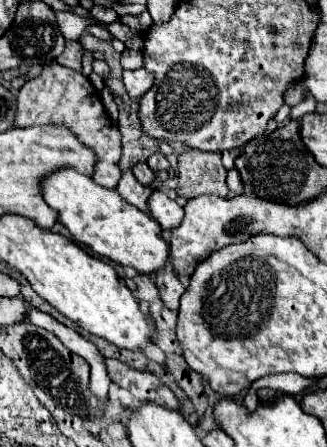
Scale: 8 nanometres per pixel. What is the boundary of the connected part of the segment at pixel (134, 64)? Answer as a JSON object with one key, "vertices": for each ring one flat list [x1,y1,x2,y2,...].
{"vertices":[[126,49,122,53,120,63,122,63,122,69,138,69,138,67,142,67,142,53,138,53,134,49]]}

